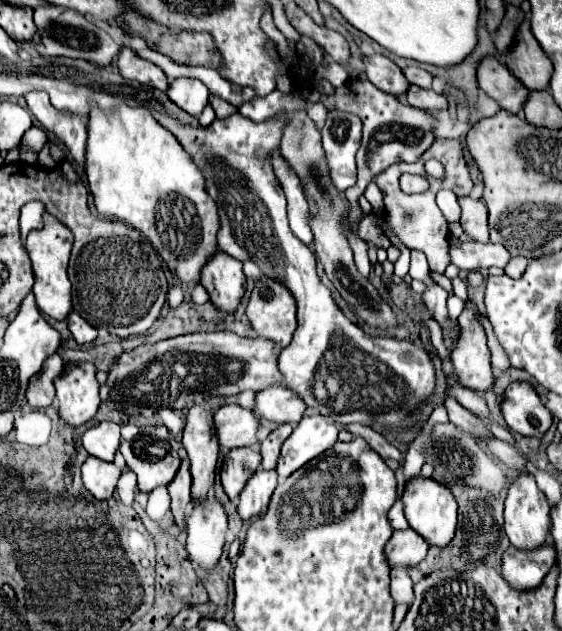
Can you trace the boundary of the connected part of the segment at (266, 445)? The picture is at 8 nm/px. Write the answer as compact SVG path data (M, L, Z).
M282 424L278 426L274 432L268 434L268 438L260 444L260 454L262 454L262 468L264 470L274 470L278 464L278 456L280 456L280 446L282 442L292 434L292 426L290 424Z

